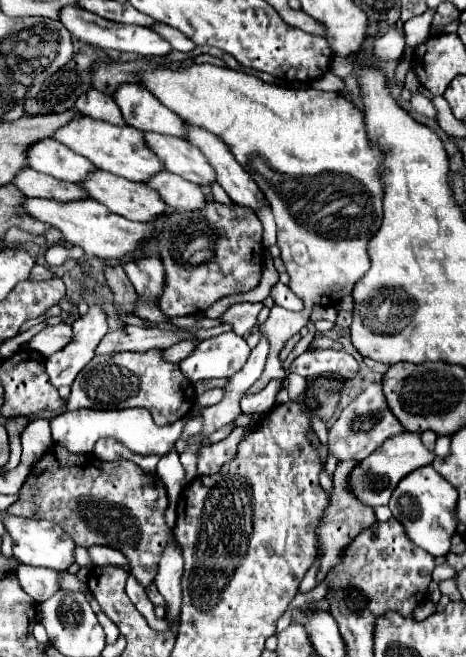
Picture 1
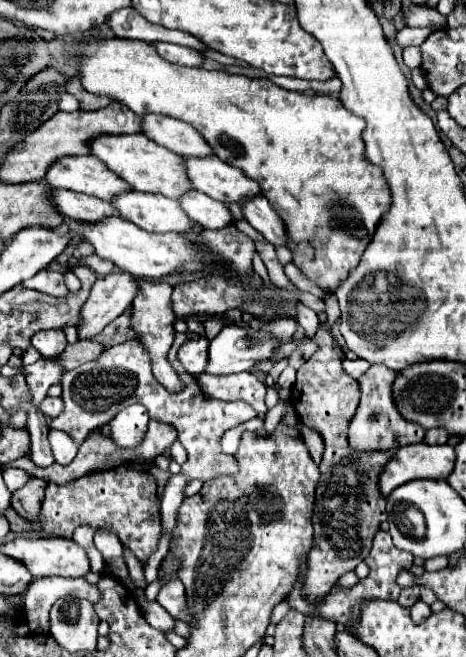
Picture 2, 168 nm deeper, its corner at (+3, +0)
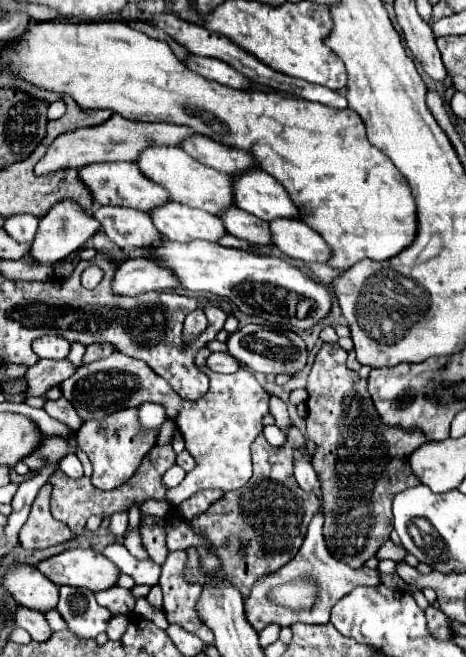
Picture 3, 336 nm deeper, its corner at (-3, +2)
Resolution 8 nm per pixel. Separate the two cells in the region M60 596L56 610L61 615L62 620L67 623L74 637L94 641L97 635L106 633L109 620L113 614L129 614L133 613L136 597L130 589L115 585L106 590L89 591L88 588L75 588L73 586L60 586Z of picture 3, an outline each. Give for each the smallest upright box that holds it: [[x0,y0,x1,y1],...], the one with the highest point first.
[[56,585,113,641],[94,585,136,614]]

